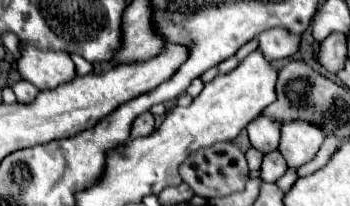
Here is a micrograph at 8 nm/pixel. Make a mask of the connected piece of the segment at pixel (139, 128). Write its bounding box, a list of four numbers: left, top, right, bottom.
[130,112,154,138]

